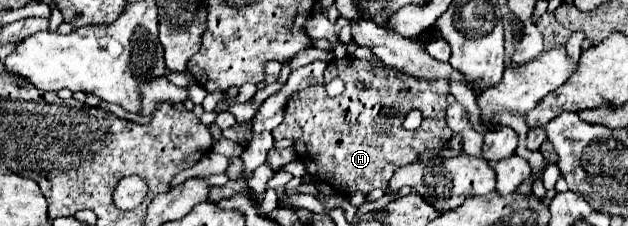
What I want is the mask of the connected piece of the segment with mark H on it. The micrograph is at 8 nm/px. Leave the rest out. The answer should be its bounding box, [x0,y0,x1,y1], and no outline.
[272,56,452,194]

